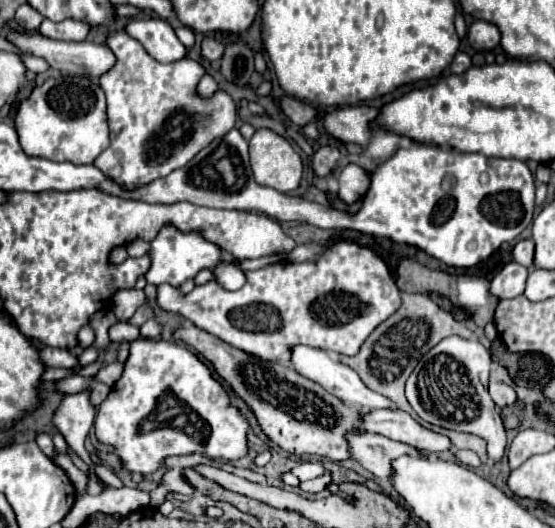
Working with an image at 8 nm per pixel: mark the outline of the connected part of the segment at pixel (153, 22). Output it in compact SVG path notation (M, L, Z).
M134 17L126 25L126 33L138 39L144 49L160 63L172 63L186 55L186 47L180 43L170 23L164 19Z

